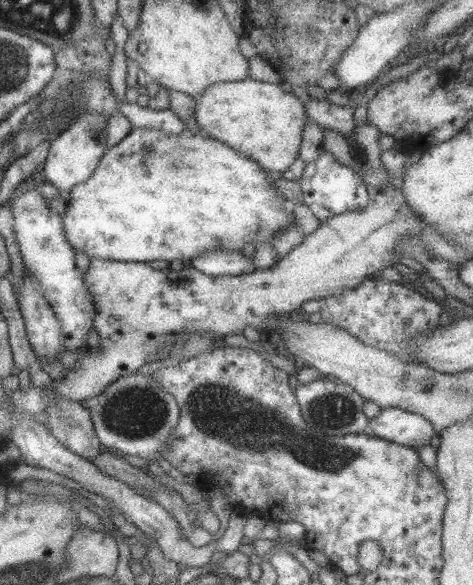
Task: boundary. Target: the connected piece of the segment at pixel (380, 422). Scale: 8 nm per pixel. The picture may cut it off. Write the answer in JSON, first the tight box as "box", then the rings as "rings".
{"box":[367,408,435,450],"rings":[[[399,408],[380,409],[376,417],[370,418],[367,433],[414,450],[428,445],[435,435],[427,418]]]}

